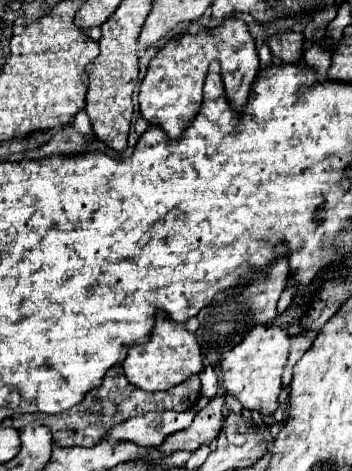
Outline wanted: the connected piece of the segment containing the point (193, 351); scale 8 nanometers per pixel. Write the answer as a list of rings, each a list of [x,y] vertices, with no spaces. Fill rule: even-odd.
[[[159,312],[155,316],[155,326],[153,326],[149,342],[129,346],[127,358],[123,360],[123,372],[127,380],[133,386],[147,392],[167,390],[171,386],[177,386],[183,380],[187,380],[191,374],[199,374],[201,370],[203,370],[201,348],[197,344],[195,334],[187,332],[183,324],[173,322],[169,316],[165,316],[165,312]]]

